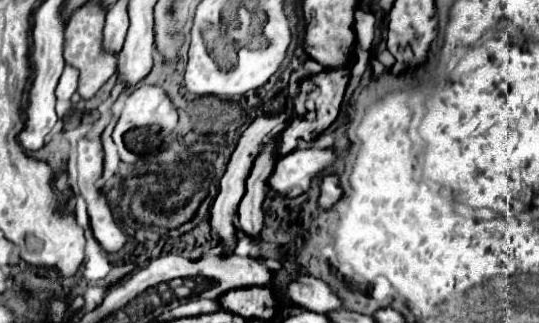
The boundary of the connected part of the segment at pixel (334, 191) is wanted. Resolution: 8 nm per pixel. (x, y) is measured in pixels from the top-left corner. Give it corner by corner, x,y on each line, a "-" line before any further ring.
335,174
323,176
323,180
319,184
319,190
321,190
321,196
319,196
321,208
331,208
343,194
343,190
339,186
339,178

